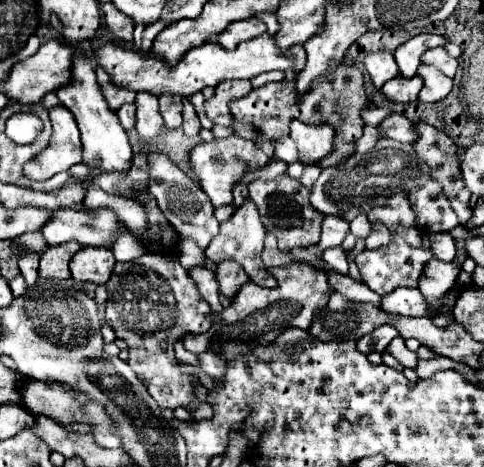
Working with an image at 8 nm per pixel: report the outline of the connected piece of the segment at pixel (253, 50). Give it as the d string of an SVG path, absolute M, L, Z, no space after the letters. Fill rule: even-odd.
M263 33L255 39L243 41L237 45L237 49L227 51L219 43L205 43L201 47L195 47L183 55L183 61L175 65L175 69L164 67L163 61L154 55L138 53L136 50L122 48L112 42L103 45L95 51L97 63L107 69L111 79L115 79L119 85L131 89L131 91L147 91L153 95L163 93L177 93L181 97L191 97L197 91L203 91L205 87L215 87L221 81L227 79L253 79L267 71L289 71L293 69L295 61L293 57L287 57L289 49L281 49L273 35Z

